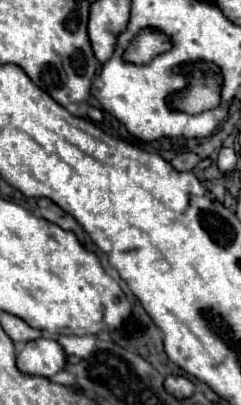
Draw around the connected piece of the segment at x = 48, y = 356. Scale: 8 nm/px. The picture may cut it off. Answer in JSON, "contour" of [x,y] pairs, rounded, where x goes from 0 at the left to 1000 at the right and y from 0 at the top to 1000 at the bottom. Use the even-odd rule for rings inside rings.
{"contour":[[[141,837],[75,872],[66,901],[91,921],[216,931],[274,906],[274,872],[232,837]]]}

